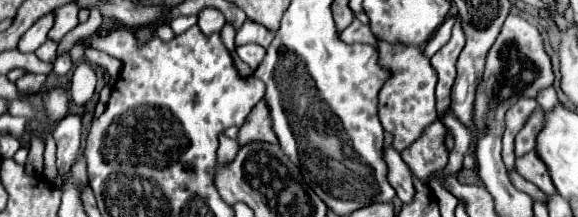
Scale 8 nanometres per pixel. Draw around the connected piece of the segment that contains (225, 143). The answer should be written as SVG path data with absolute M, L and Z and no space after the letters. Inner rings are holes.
M220 133L218 159L224 159L224 163L226 163L226 161L234 159L234 153L236 153L238 149L240 149L240 145L238 145L238 141L236 141L236 139L230 139L230 137L226 137L224 133Z

